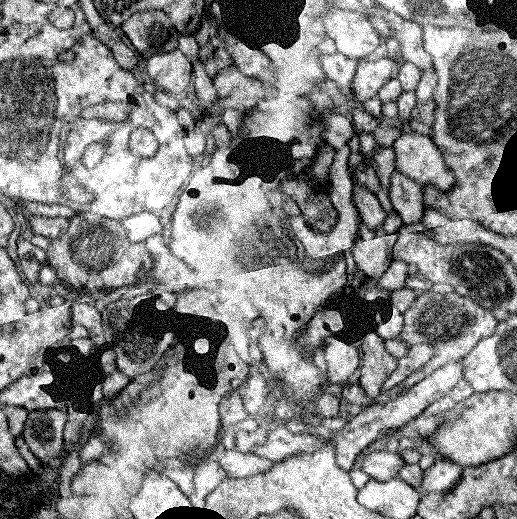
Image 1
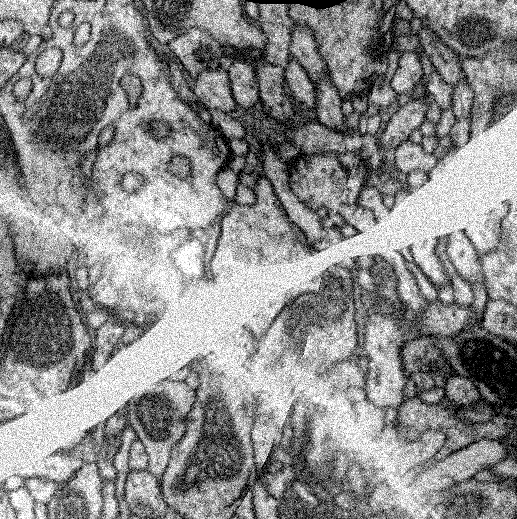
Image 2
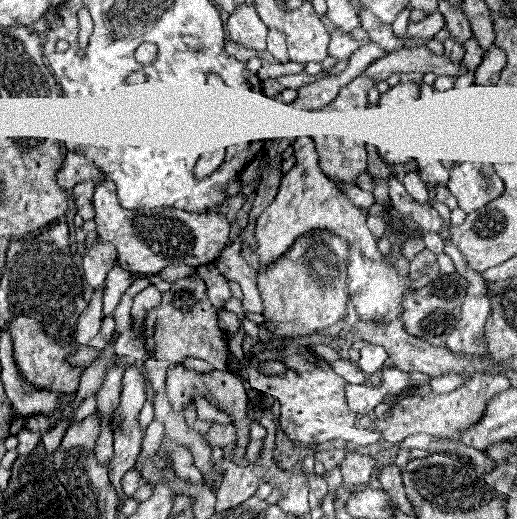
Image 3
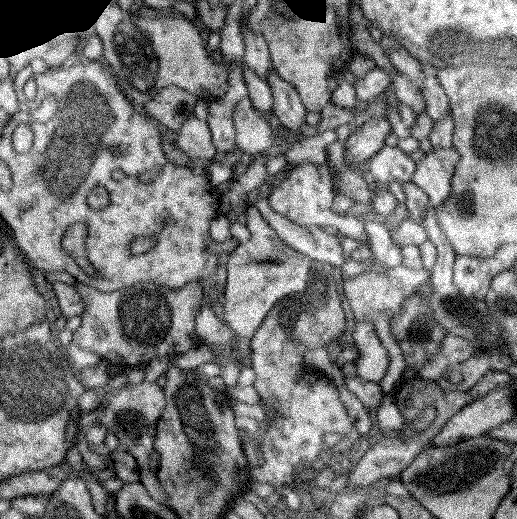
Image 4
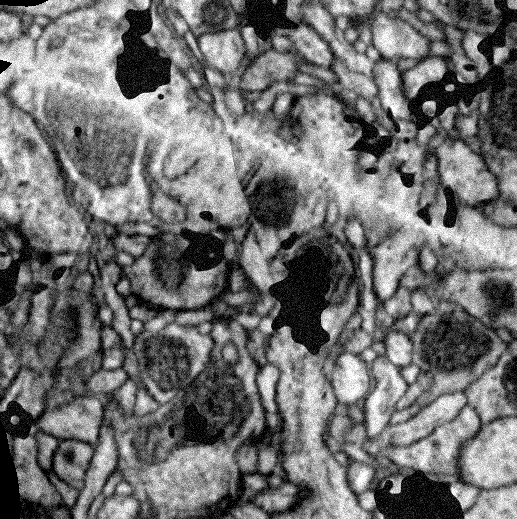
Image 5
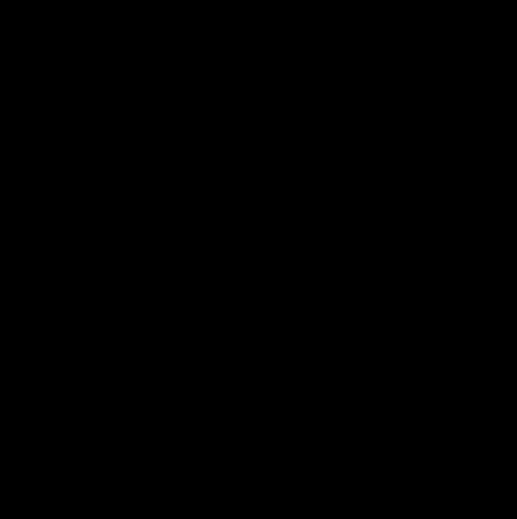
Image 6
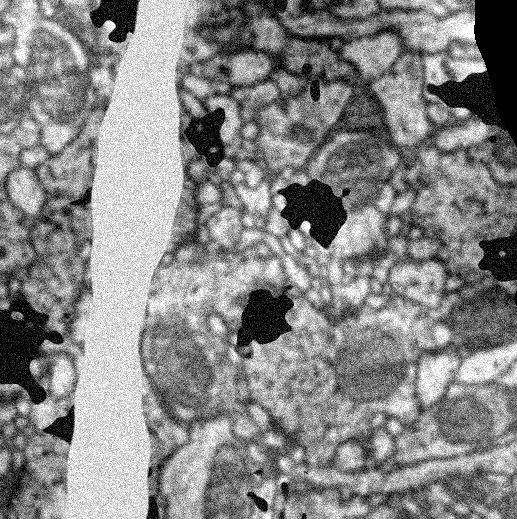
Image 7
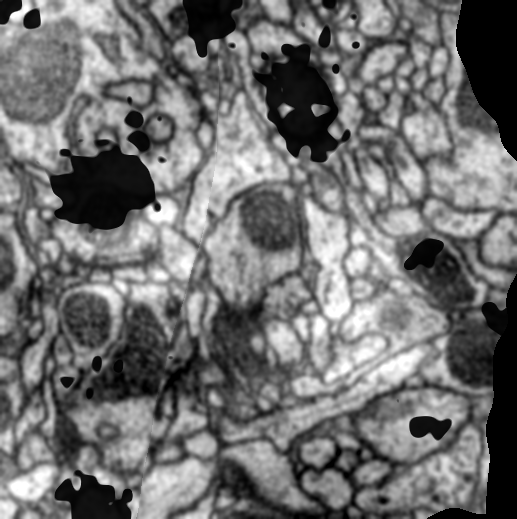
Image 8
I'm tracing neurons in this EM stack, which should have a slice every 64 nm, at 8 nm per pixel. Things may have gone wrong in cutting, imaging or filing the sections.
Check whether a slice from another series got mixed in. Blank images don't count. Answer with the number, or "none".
7

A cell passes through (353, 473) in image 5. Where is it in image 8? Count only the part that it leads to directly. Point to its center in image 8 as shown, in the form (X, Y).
(284, 426)

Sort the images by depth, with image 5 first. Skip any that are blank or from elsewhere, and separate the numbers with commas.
5, 1, 8, 2, 4, 3

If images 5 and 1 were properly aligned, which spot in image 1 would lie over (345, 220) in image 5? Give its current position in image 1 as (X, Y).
(285, 211)

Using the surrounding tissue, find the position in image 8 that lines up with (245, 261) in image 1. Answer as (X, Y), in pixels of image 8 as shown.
(250, 234)

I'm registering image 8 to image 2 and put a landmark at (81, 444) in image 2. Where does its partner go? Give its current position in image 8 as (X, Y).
(6, 343)

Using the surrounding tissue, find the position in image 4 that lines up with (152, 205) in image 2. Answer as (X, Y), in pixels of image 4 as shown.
(158, 268)

